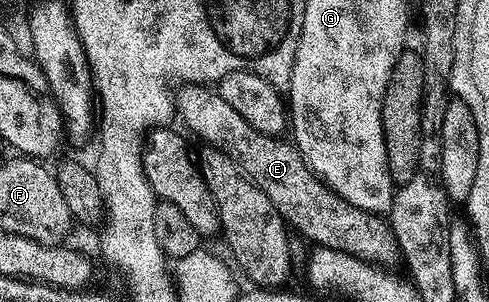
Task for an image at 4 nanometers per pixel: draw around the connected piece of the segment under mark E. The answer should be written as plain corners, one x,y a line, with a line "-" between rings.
181,85
175,91
175,111
191,130
195,131
201,138
205,139
210,146
216,147
235,161
239,170
252,181
256,187
263,189
275,205
275,209
285,219
286,224
294,232
298,231
305,239
310,239
310,244
335,249
343,253
351,253
361,259
372,260
377,263
385,263
387,259
394,259
398,256
397,242
393,236
393,230
390,229
388,222
380,215
372,215
369,211
359,209
351,205
343,197
339,197
323,180
313,174
313,170
303,161
303,157
297,152
296,146
292,142
286,141
281,137
274,137
267,133
259,133
223,97
213,89
205,85

